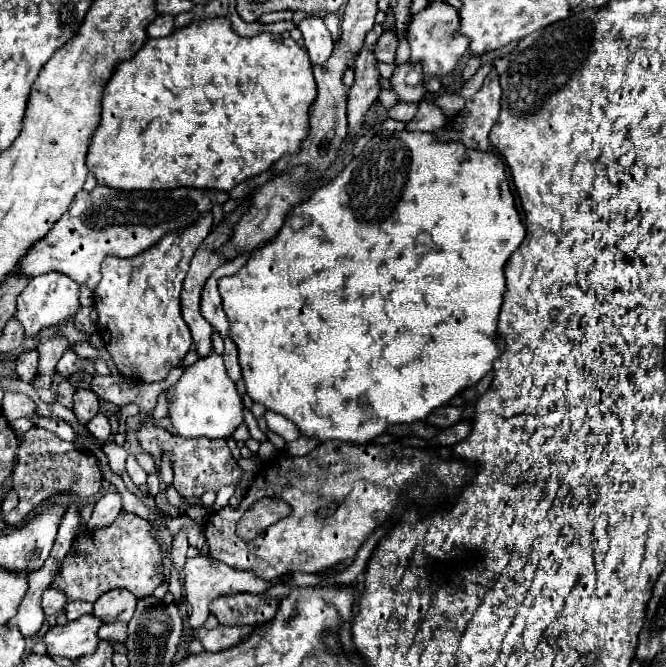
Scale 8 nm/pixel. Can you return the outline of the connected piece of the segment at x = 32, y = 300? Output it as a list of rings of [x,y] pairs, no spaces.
[[[44,273],[40,277],[32,277],[28,287],[18,295],[16,317],[24,325],[26,335],[38,335],[38,331],[42,331],[44,327],[72,319],[78,309],[78,283],[74,283],[70,277],[64,277],[62,273]]]

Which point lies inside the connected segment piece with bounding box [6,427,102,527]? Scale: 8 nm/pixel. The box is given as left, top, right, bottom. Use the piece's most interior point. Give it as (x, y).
(46, 466)

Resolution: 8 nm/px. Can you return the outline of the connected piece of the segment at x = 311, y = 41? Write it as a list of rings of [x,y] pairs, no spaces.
[[[306,17],[298,23],[298,29],[304,37],[304,47],[312,63],[324,63],[332,55],[332,37],[326,29],[322,17]]]

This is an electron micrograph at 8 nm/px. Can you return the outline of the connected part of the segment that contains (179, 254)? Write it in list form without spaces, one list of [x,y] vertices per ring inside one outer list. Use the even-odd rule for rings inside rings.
[[[206,213],[190,229],[164,235],[164,239],[160,239],[152,249],[140,253],[138,257],[132,257],[132,259],[106,257],[102,261],[102,281],[98,283],[98,287],[94,291],[94,307],[98,313],[102,341],[106,345],[106,351],[110,353],[114,365],[118,367],[120,375],[124,375],[128,379],[138,379],[142,383],[164,381],[166,375],[170,373],[170,369],[180,365],[182,359],[186,357],[186,353],[190,351],[192,335],[190,335],[186,321],[180,315],[180,291],[182,291],[182,281],[188,273],[188,265],[190,265],[196,249],[208,237],[210,229],[212,229],[212,215]]]

